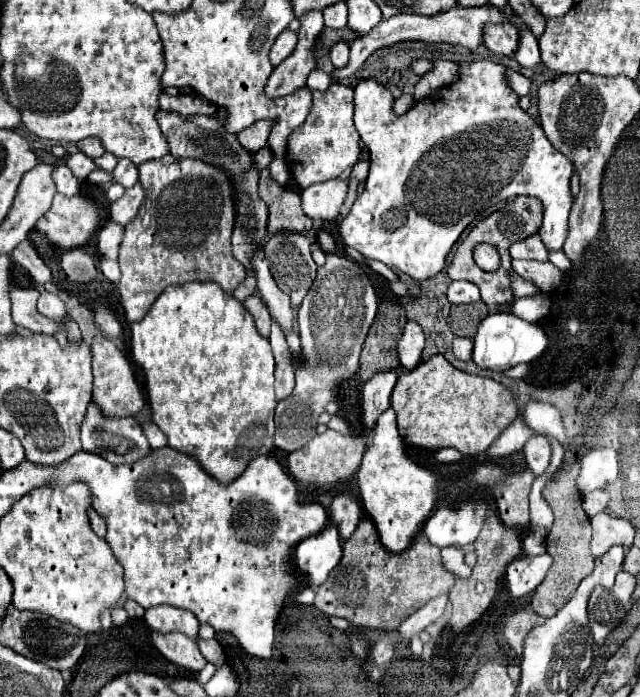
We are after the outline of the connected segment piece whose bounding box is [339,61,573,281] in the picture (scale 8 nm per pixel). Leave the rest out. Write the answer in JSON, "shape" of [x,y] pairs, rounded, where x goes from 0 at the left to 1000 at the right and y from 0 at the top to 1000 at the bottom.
{"shape":[[[770,88],[720,90],[717,105],[720,113],[714,119],[689,125],[623,168],[611,159],[614,136],[598,122],[573,113],[555,125],[555,182],[577,211],[580,242],[570,274],[536,314],[530,334],[564,366],[598,374],[605,383],[617,383],[652,403],[680,397],[692,386],[695,369],[723,329],[761,294],[795,283],[830,280],[848,291],[852,320],[842,329],[842,340],[858,363],[880,357],[886,343],[886,314],[895,291],[889,274],[892,231],[858,205],[845,179],[811,154],[811,139],[789,116],[786,93]]]}

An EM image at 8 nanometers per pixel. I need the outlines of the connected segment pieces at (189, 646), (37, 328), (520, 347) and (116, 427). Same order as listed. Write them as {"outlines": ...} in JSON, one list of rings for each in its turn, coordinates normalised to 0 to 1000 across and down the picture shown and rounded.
{"outlines":[[[[236,905],[236,923],[267,951],[273,951],[280,957],[289,957],[302,966],[314,963],[323,953],[323,947],[311,934],[311,928],[305,925],[305,920],[295,917],[286,908],[245,908],[245,905]]],[[[55,412],[17,415],[17,435],[20,435],[20,461],[30,469],[42,469],[55,478],[70,478],[70,481],[86,481],[95,461],[73,458],[61,452],[56,430],[63,419]]],[[[770,449],[745,472],[745,481],[739,486],[739,495],[742,495],[739,498],[739,518],[752,529],[792,532],[811,521],[830,521],[833,515],[839,515],[852,504],[855,492],[858,492],[858,486],[842,466],[808,458],[805,452]]],[[[139,578],[139,584],[136,584],[136,593],[133,593],[133,601],[127,610],[127,636],[130,636],[130,647],[158,653],[161,659],[167,659],[177,667],[214,664],[214,659],[230,656],[236,647],[220,610],[208,598],[170,601],[170,598],[158,595],[158,587],[148,578]]]]}

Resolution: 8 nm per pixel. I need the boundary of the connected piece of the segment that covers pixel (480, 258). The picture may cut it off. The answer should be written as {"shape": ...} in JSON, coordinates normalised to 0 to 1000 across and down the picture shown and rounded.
{"shape":[[[745,352],[742,354],[742,374],[761,390],[773,389],[780,382],[780,366],[767,352]]]}

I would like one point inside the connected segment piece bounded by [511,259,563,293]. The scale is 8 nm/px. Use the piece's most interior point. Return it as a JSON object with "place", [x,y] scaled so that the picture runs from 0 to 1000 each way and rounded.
{"place":[850,393]}

